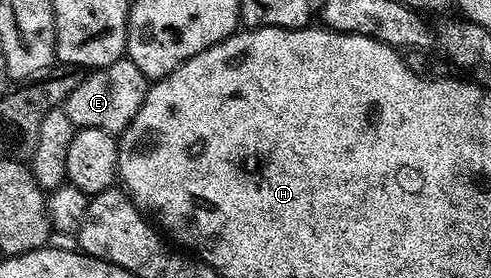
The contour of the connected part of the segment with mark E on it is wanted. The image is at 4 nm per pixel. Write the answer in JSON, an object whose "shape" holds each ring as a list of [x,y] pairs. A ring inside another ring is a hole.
{"shape":[[[122,59],[82,76],[78,87],[66,96],[63,108],[77,129],[102,129],[120,135],[133,124],[139,107],[143,107],[150,84],[150,78],[145,77],[133,61]]]}

